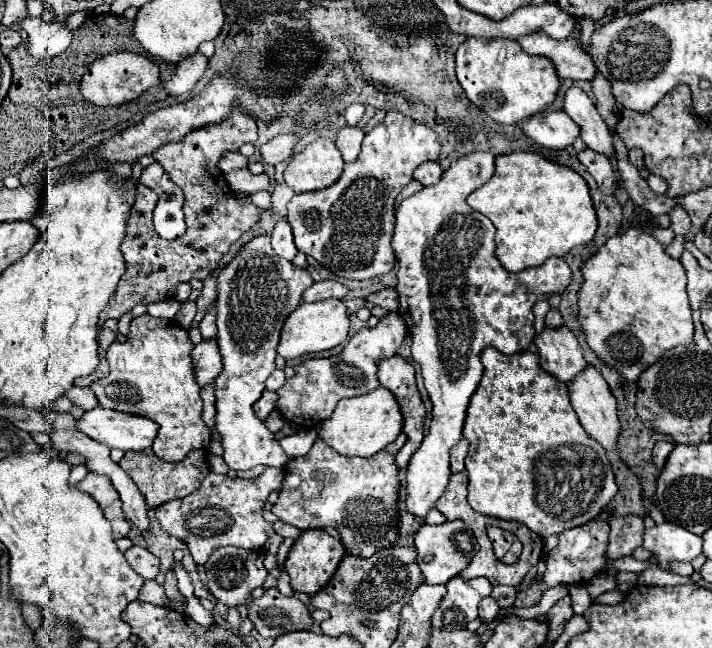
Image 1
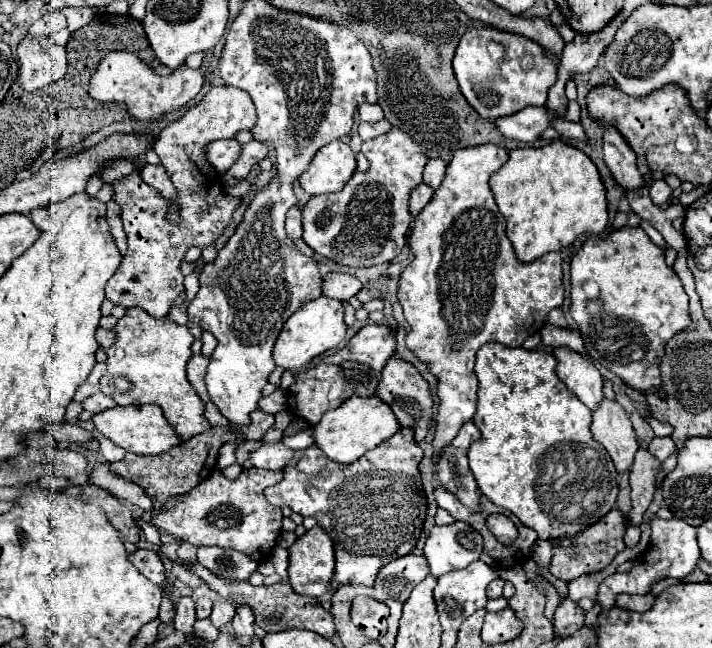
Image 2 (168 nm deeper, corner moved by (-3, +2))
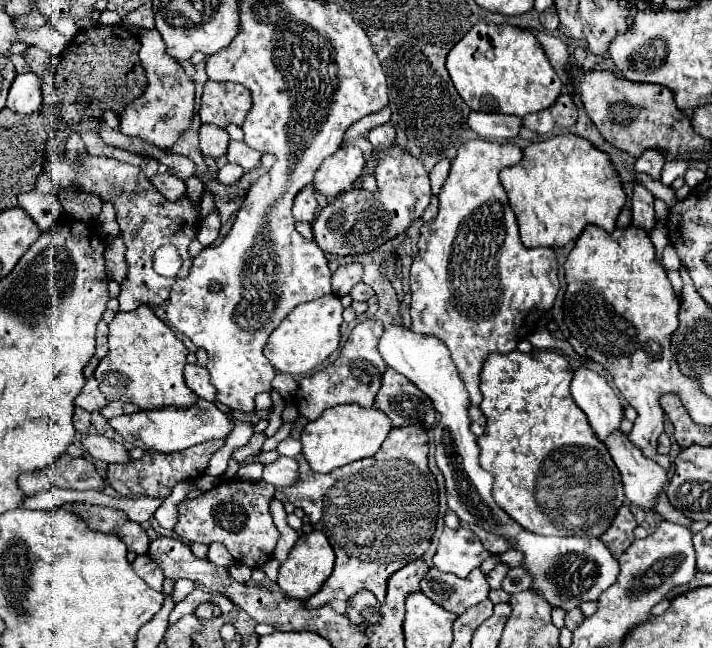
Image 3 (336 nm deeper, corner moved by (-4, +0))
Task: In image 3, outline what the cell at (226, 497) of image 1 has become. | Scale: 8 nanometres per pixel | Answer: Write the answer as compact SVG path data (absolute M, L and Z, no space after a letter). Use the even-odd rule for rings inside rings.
M221 482L213 490L179 504L179 520L173 528L173 532L185 542L201 542L201 544L213 544L221 542L229 554L249 568L265 564L273 550L275 542L279 540L279 532L273 524L273 518L269 514L269 504L273 498L275 486L261 482Z

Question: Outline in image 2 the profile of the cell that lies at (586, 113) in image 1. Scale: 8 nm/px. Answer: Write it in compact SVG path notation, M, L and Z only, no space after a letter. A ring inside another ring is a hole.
M606 128L604 132L604 162L622 188L640 190L646 184L644 176L636 168L634 152L630 152L626 140L622 140L622 136L618 136L612 128Z

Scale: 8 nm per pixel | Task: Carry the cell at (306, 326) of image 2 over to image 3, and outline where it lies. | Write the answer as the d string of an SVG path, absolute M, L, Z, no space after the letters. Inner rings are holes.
M327 294L323 298L311 300L307 304L297 306L271 334L265 356L267 360L281 372L287 374L307 374L315 366L319 366L323 360L327 360L337 348L341 340L341 324L343 324L343 304L341 298L335 294Z

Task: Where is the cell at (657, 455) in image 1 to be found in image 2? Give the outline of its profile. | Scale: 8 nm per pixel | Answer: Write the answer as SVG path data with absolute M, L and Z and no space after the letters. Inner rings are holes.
M654 438L648 448L650 448L650 452L654 452L654 456L658 456L658 460L662 460L662 462L676 450L672 438Z

